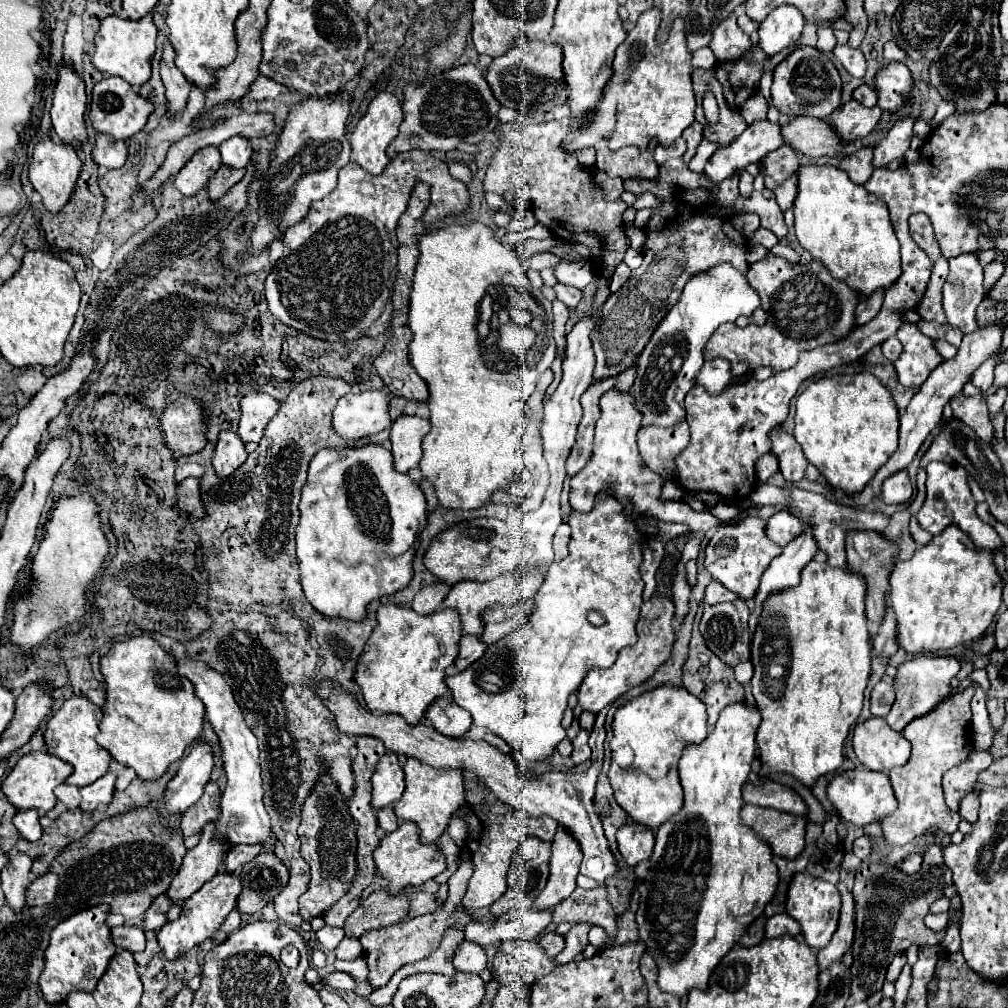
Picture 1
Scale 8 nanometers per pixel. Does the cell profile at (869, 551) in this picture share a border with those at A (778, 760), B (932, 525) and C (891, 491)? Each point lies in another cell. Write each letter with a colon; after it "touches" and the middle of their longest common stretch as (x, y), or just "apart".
A: touches (865, 594)
B: apart
C: apart

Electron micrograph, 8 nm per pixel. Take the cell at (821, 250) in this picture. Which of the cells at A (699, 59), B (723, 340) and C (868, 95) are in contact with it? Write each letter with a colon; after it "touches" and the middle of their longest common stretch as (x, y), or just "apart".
A: apart
B: touches (837, 278)
C: apart

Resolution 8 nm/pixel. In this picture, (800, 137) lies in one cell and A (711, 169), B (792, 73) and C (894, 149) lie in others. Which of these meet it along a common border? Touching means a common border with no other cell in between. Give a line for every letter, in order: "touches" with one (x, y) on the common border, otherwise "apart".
A: touches (781, 134)
B: touches (810, 116)
C: apart

